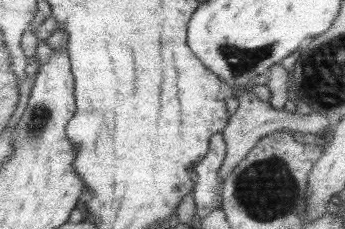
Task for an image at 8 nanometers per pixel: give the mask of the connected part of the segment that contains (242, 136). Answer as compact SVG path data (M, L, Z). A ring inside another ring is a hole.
M245 92L238 99L239 106L237 111L231 116L227 127L223 129L222 135L225 136L225 162L219 168L220 185L226 180L226 177L231 175L241 161L245 161L249 153L259 145L259 141L263 137L269 137L273 133L289 130L287 133L302 133L302 134L323 134L327 131L329 122L327 122L326 114L317 113L315 111L309 114L301 115L297 111L288 112L285 110L275 109L268 101L259 99L255 92Z

